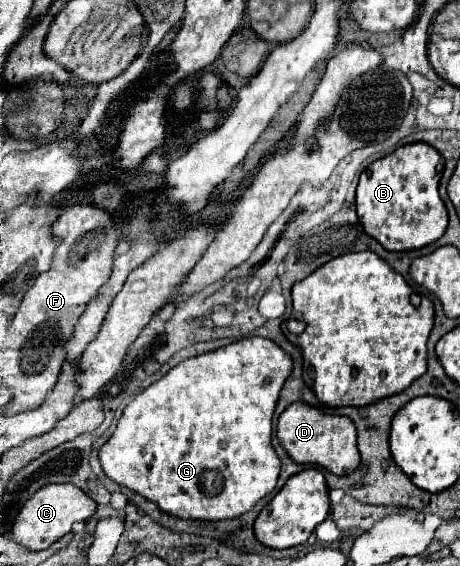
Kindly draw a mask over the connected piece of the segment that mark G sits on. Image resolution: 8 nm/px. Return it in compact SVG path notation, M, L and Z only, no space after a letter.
M243 337L235 343L229 343L217 351L211 353L203 353L191 359L181 361L179 365L175 365L167 375L163 375L159 381L151 383L145 391L141 391L123 411L115 433L111 435L111 439L99 449L99 461L107 473L109 479L113 479L115 483L129 487L137 493L141 493L143 497L147 497L149 501L157 503L165 513L175 515L179 519L203 519L203 521L221 521L221 519L233 519L239 517L247 511L251 511L255 507L255 503L259 499L263 499L265 495L269 495L275 485L277 485L277 477L281 471L281 461L279 455L275 453L273 445L271 445L271 419L279 401L279 393L287 381L287 377L291 375L293 369L293 359L289 353L285 353L277 343L273 343L271 339L265 337Z

